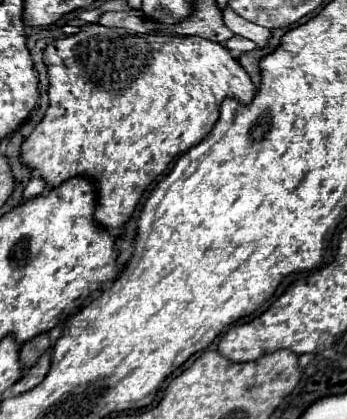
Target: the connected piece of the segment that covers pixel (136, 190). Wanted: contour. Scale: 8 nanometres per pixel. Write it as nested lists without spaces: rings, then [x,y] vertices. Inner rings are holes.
[[[144,20],[142,24],[150,32],[136,34],[134,38],[128,38],[124,28],[106,28],[102,24],[86,24],[86,26],[80,28],[78,34],[72,34],[72,36],[66,36],[62,40],[48,44],[46,50],[44,50],[44,64],[46,64],[48,76],[50,76],[50,86],[48,86],[50,106],[48,106],[44,118],[40,120],[40,124],[36,124],[32,134],[22,144],[22,162],[26,166],[30,166],[32,170],[36,170],[48,182],[48,186],[52,186],[52,188],[60,186],[64,180],[74,178],[74,176],[90,176],[92,180],[96,180],[96,184],[98,184],[98,206],[96,206],[94,218],[104,228],[120,228],[132,216],[132,212],[134,212],[140,196],[144,194],[144,190],[150,186],[150,182],[154,178],[158,178],[166,170],[166,166],[172,162],[172,158],[186,152],[188,148],[200,144],[210,134],[210,130],[214,128],[214,124],[218,120],[220,104],[226,96],[232,96],[232,98],[248,104],[248,102],[252,102],[254,92],[256,92],[256,86],[252,84],[248,72],[240,66],[240,62],[236,58],[232,58],[230,50],[224,44],[212,42],[212,40],[206,40],[206,38],[158,34],[158,32],[154,32],[154,28],[158,26],[158,22],[154,22],[154,20]]]

